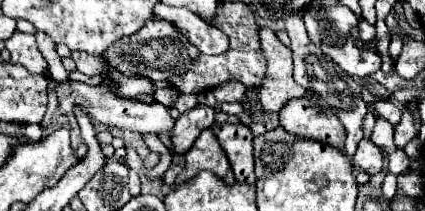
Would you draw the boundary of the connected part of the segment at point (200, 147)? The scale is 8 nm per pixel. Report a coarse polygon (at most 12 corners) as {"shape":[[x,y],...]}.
{"shape":[[211,129],[201,131],[185,153],[175,185],[199,171],[235,183],[223,147]]}

